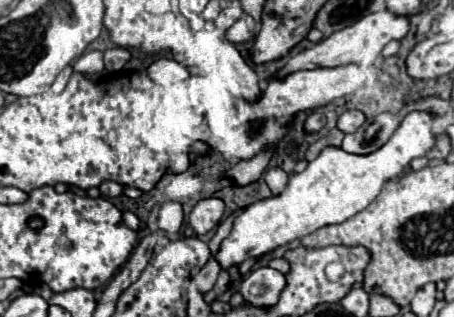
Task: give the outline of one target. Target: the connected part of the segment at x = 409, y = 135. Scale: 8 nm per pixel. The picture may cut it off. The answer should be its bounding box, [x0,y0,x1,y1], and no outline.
[216,110,436,268]

